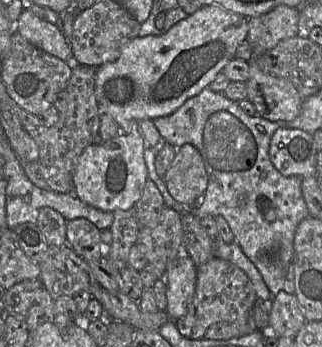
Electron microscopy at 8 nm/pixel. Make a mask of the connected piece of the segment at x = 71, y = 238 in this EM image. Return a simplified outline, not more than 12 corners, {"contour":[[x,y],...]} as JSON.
{"contour":[[67,221],[66,244],[84,260],[107,256],[100,230]]}

